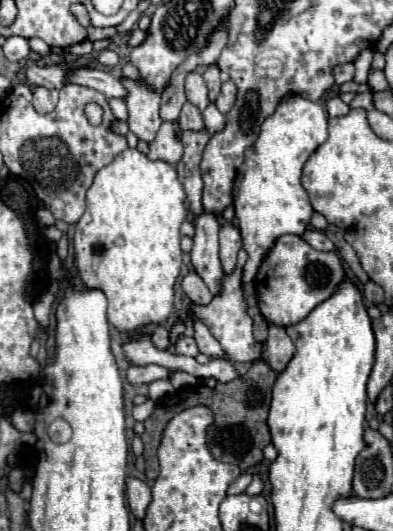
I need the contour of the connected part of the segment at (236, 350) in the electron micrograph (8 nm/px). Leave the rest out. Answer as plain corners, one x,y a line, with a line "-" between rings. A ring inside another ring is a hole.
238,252
238,264
232,276
224,276
222,284
222,294
216,296
208,306
198,306
192,304
192,316
198,316
212,332
212,336
222,344
224,352
232,362
256,362
262,354
262,344
254,338
254,320
248,314
248,306
244,300
244,290
242,290
242,268
246,264
246,252

